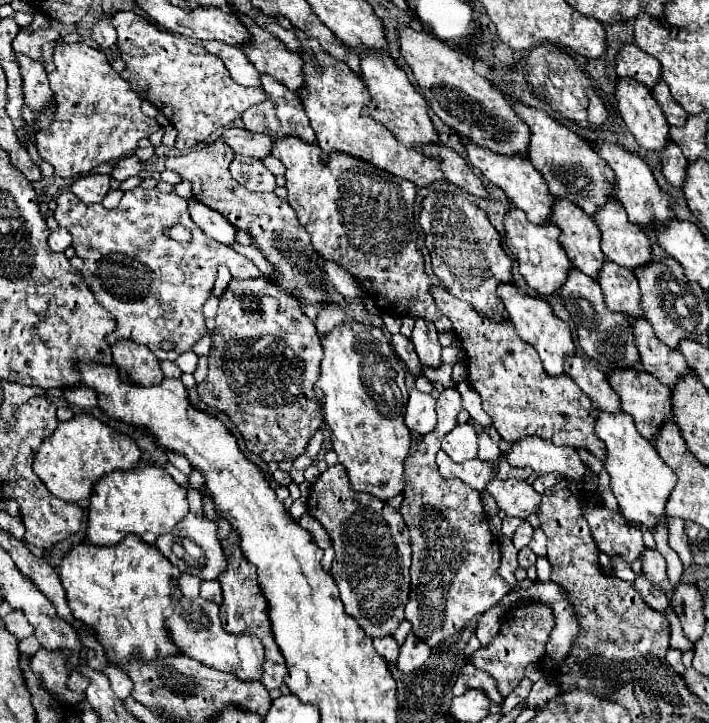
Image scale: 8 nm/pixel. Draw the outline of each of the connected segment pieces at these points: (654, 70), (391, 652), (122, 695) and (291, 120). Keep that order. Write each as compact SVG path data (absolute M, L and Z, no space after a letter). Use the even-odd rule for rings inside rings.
M624 44L616 54L616 74L632 76L652 88L652 82L660 80L660 62L638 46Z
M376 638L374 640L374 648L378 650L378 654L382 654L388 664L394 664L398 658L398 644L394 638Z
M107 664L105 671L111 688L118 698L123 700L132 695L132 681L122 670Z
M262 76L262 86L268 94L268 100L258 104L258 106L251 106L243 112L241 118L245 129L272 136L274 140L284 138L284 136L296 136L296 138L304 140L306 144L314 144L316 142L314 130L310 128L310 122L308 122L308 116L304 114L300 98L296 94L292 94L288 88L280 86L280 82L276 82L274 78Z

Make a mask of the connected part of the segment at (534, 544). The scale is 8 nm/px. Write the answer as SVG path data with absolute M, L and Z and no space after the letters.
M536 530L530 542L530 548L534 550L536 556L546 556L546 536L542 530Z

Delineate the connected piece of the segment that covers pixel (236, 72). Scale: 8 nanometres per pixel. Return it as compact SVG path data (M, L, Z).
M200 42L208 52L216 54L226 70L230 72L230 78L242 86L256 86L260 88L260 74L256 74L256 68L246 58L244 50L236 46L224 46L222 42Z

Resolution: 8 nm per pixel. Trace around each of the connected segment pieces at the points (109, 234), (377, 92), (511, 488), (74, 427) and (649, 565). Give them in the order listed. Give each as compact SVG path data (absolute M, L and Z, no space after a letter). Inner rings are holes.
M132 188L124 192L120 206L114 210L106 210L102 204L84 204L70 190L62 192L56 202L54 218L72 234L72 246L84 260L84 280L96 300L118 322L118 328L106 336L110 346L120 340L132 340L148 346L160 362L174 362L208 334L202 308L212 294L218 266L226 264L232 278L238 280L260 276L252 260L208 238L192 222L186 200L174 192ZM174 224L190 228L192 240L180 244L166 238L164 228ZM166 338L176 342L176 350L164 352L160 348L160 342Z
M360 52L362 64L362 80L366 82L368 92L372 94L372 102L368 106L368 114L382 122L400 144L408 148L418 148L424 144L438 144L438 132L428 116L428 102L420 96L414 86L408 82L406 72L394 64L394 60L386 52Z
M494 478L486 488L494 498L500 510L508 516L518 516L526 520L530 514L536 514L540 508L540 494L524 480L498 480Z
M80 412L72 420L60 422L58 428L48 438L44 438L38 454L34 456L32 470L54 496L66 502L84 502L90 498L100 476L118 468L130 470L132 466L138 466L138 460L140 448L130 436L102 424L98 418L86 412Z
M644 550L644 554L640 556L642 562L642 572L644 576L652 582L652 584L660 584L666 580L666 560L662 558L662 554L658 550Z

